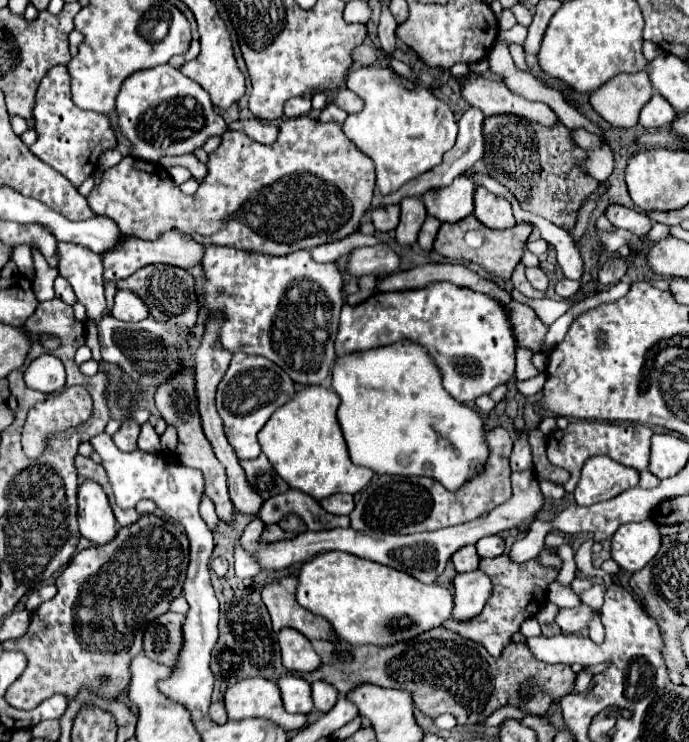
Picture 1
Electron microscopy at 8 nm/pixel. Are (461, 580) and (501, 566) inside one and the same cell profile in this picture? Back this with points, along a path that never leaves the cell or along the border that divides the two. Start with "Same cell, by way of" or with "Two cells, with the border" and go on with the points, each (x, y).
Two cells, with the border (474, 618), (483, 611), (487, 600), (489, 600), (493, 593), (491, 578), (483, 570), (480, 570), (479, 567)

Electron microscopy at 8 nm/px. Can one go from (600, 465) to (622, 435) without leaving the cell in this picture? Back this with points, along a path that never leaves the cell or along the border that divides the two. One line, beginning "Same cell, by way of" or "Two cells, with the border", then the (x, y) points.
Two cells, with the border (573, 493), (579, 483), (580, 473), (585, 462), (589, 458), (598, 455), (609, 455), (609, 458), (612, 458), (615, 462), (638, 470), (640, 473)

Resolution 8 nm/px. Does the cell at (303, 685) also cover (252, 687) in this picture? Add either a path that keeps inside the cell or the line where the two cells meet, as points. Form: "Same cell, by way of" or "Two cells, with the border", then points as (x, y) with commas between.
Two cells, with the border (277, 681), (285, 710), (288, 713), (299, 713), (310, 716)

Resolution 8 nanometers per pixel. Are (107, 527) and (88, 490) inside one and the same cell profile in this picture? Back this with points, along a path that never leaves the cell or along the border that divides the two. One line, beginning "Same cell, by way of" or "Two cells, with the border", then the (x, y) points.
Same cell, by way of (92, 509)

